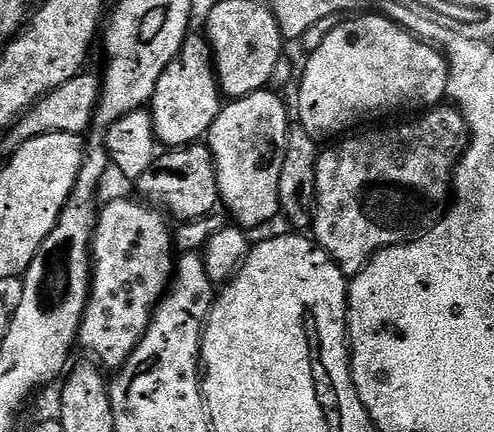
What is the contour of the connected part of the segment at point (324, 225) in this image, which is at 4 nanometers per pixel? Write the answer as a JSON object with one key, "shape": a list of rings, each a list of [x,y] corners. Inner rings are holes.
{"shape":[[[434,107],[428,111],[422,112],[420,115],[417,115],[417,118],[414,121],[409,121],[406,125],[397,125],[394,129],[377,129],[374,133],[361,133],[358,137],[349,137],[346,136],[344,139],[346,141],[341,141],[338,145],[333,145],[330,149],[322,148],[317,155],[317,170],[315,171],[315,183],[317,184],[317,212],[313,214],[313,227],[311,230],[312,236],[315,238],[318,245],[321,248],[328,251],[330,257],[336,261],[337,266],[342,269],[346,275],[356,275],[361,272],[362,269],[365,268],[365,265],[372,257],[376,255],[381,249],[387,249],[391,245],[404,245],[418,237],[421,236],[422,233],[428,233],[430,229],[434,229],[437,224],[440,223],[443,211],[448,210],[451,204],[451,190],[453,188],[453,175],[456,170],[458,163],[461,161],[461,156],[465,154],[465,150],[469,148],[469,126],[465,124],[464,117],[461,116],[461,110],[456,107],[450,107],[450,109],[445,109],[446,107]]]}

